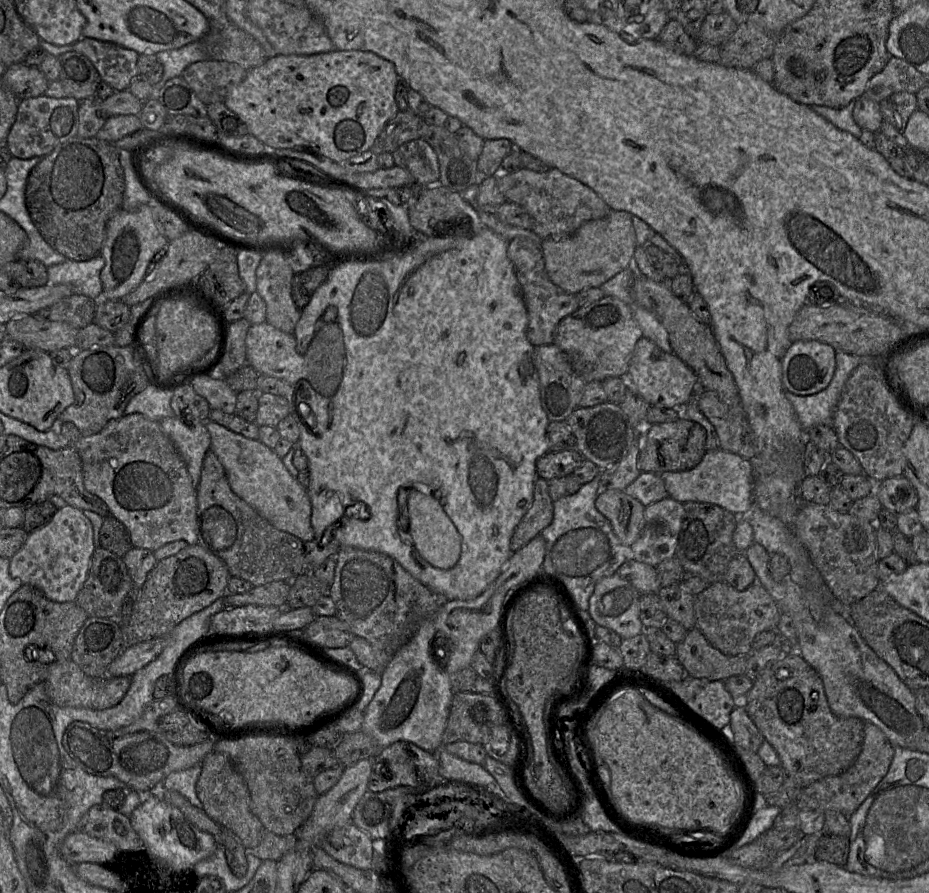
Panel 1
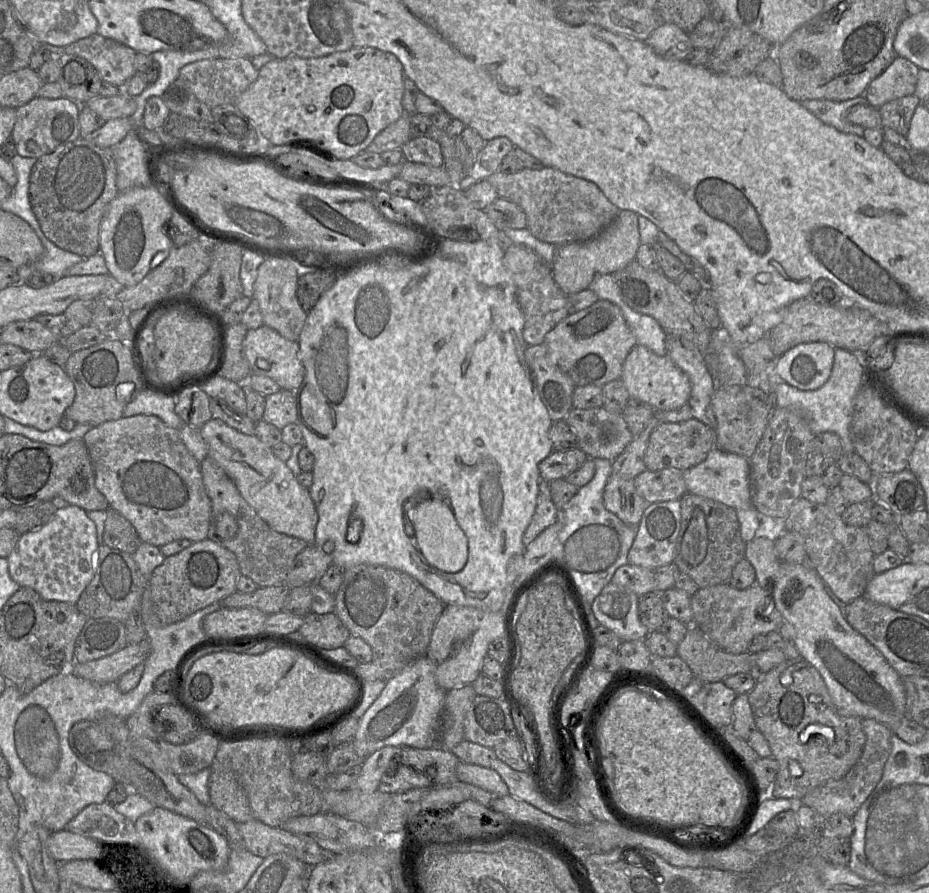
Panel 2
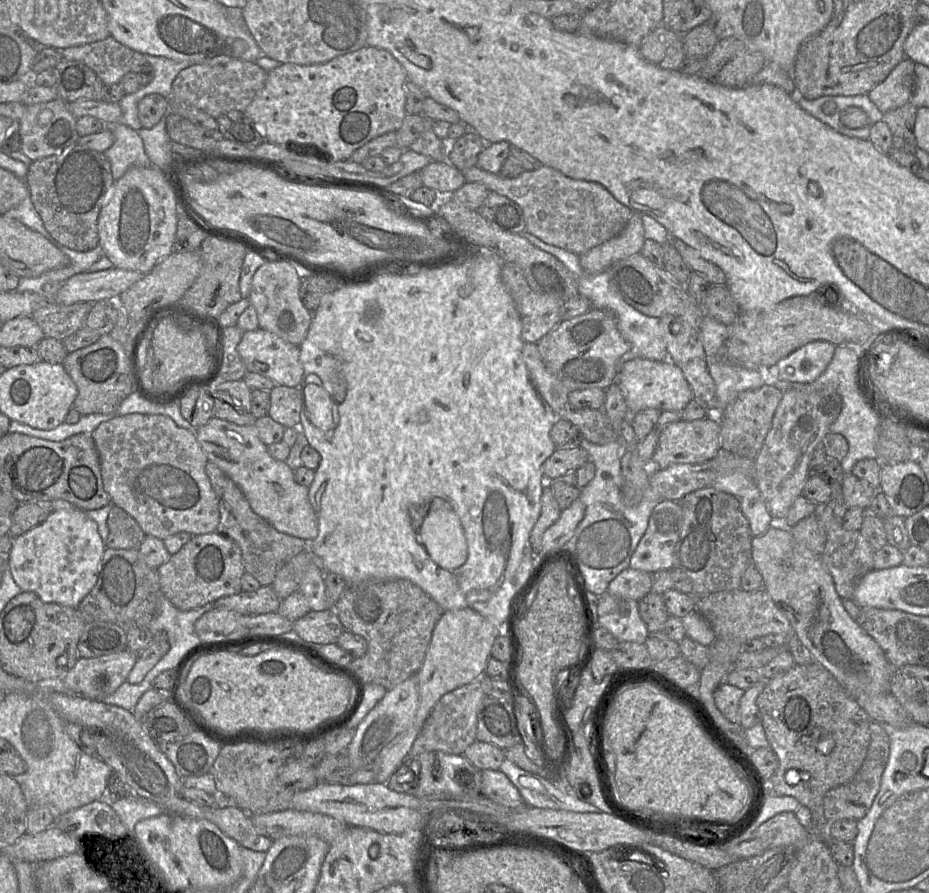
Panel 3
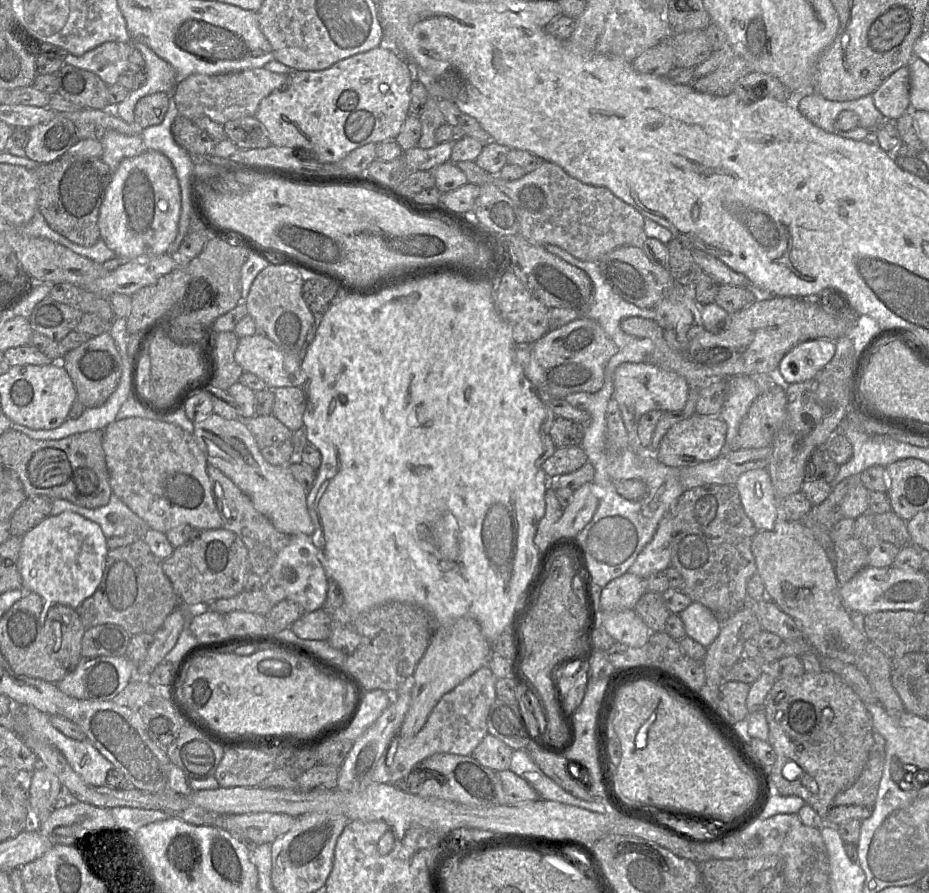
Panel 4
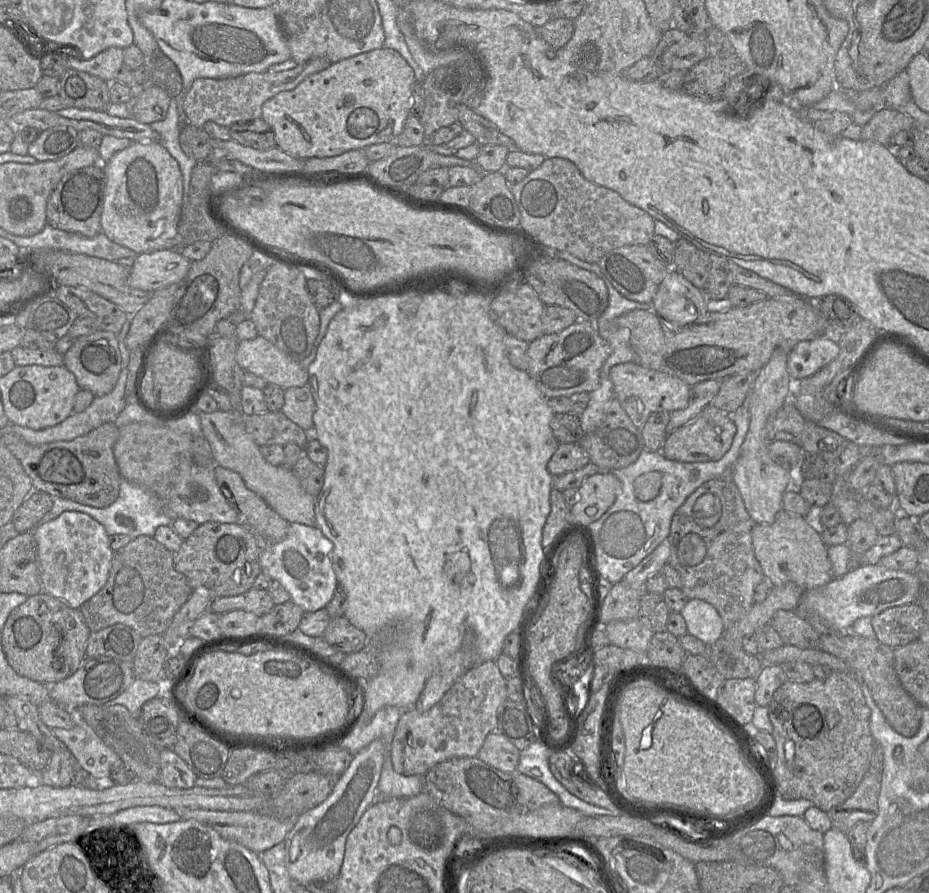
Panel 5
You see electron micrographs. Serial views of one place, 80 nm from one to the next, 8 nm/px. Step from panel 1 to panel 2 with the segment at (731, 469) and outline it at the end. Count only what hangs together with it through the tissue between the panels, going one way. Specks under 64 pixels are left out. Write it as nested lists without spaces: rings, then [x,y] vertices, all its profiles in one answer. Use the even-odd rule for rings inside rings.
[[[715,446],[708,453],[704,461],[684,471],[687,493],[721,502],[735,510],[753,507],[750,489],[749,459],[726,452]]]

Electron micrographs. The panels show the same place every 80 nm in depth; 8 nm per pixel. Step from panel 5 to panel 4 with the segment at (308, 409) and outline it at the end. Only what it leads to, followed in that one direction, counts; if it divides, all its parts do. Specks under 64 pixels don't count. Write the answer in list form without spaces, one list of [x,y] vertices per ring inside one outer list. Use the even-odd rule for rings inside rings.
[[[277,387],[274,391],[272,415],[291,431],[296,431],[303,424],[306,399],[301,387]]]

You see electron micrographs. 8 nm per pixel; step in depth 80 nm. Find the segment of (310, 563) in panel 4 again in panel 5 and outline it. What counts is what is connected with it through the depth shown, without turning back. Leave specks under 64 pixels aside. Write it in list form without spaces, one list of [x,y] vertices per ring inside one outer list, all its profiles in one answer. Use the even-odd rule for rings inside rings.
[[[290,523],[284,540],[261,551],[261,572],[277,580],[304,612],[315,612],[328,604],[338,584],[331,563],[332,549],[333,543],[316,526]]]

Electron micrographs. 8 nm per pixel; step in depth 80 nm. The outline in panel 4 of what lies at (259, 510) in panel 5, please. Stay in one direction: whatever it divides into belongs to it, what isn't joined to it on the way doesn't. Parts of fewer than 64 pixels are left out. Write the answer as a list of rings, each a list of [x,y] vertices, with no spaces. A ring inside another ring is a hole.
[[[207,465],[207,474],[212,483],[212,491],[223,528],[235,533],[245,544],[251,565],[251,572],[266,578],[276,555],[290,542],[291,535],[279,532],[271,521],[258,512],[251,499],[243,493],[226,475],[213,465]]]

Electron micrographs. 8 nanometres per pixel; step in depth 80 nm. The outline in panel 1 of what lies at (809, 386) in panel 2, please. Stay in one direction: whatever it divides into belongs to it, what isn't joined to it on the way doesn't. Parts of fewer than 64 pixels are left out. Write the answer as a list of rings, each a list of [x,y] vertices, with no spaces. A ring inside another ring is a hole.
[[[818,340],[792,342],[782,360],[782,383],[785,390],[806,396],[825,389],[834,374],[835,349]]]

